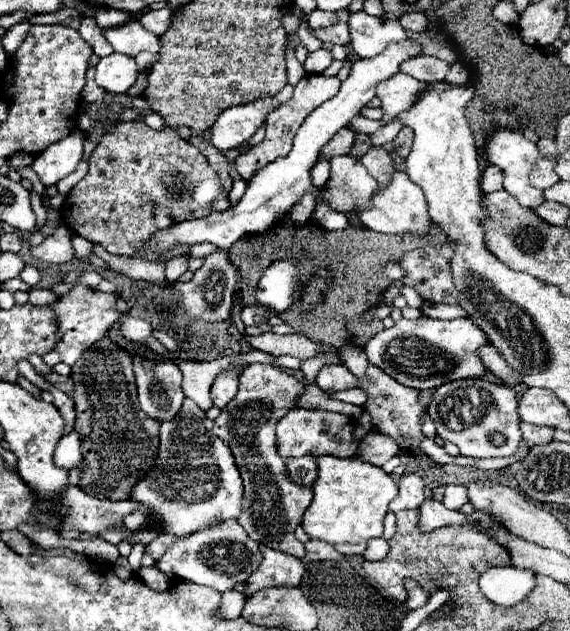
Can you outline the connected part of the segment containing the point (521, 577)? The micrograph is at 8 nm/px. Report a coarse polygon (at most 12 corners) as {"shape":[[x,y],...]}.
{"shape":[[488,568],[480,588],[490,602],[508,608],[532,592],[530,568]]}

